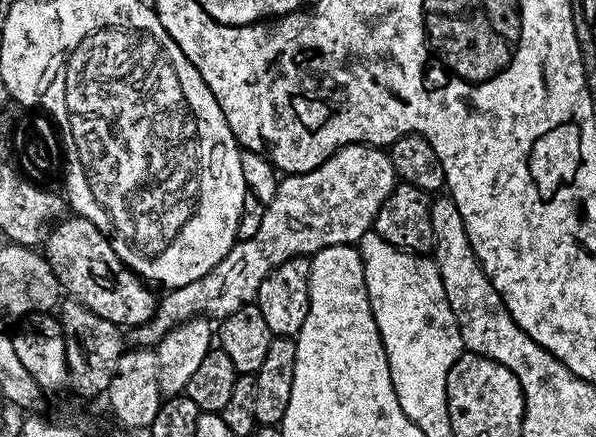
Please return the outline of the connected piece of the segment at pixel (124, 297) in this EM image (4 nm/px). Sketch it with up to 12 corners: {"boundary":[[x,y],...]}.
{"boundary":[[75,216],[42,255],[61,291],[115,326],[156,314],[153,287]]}

